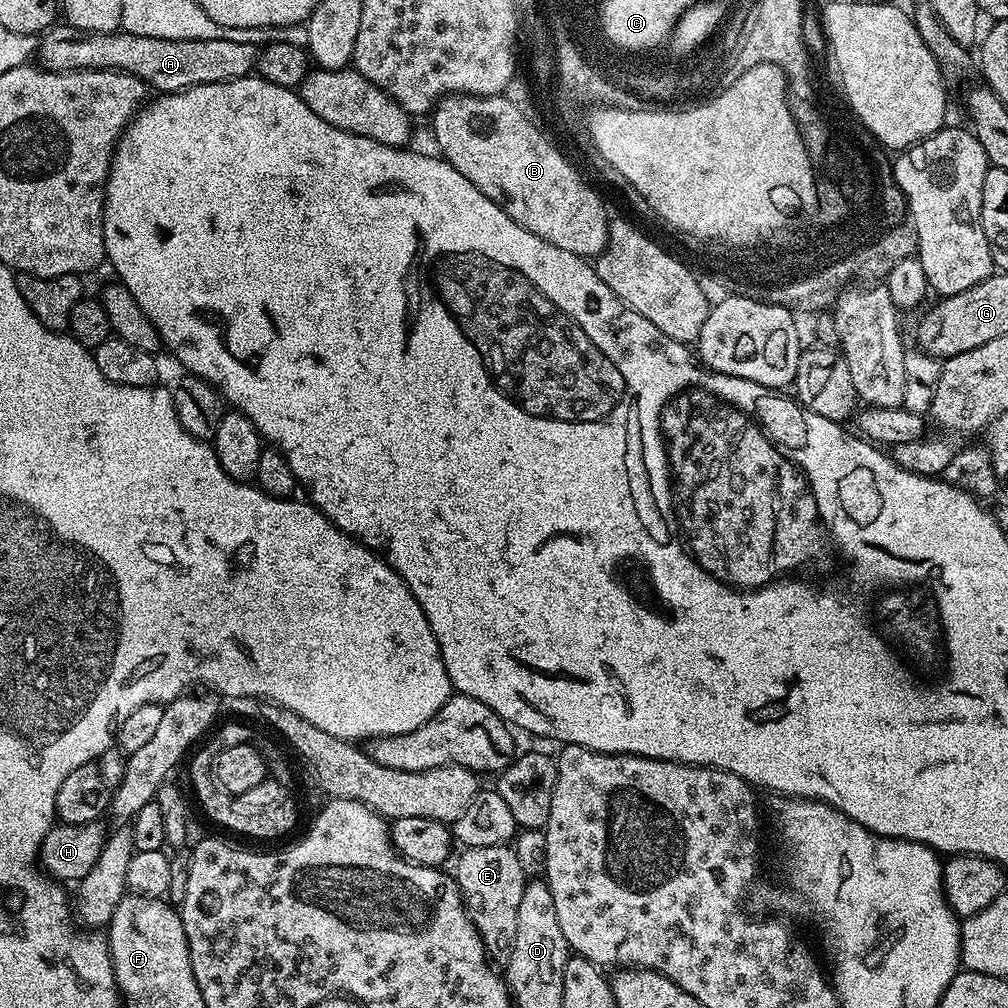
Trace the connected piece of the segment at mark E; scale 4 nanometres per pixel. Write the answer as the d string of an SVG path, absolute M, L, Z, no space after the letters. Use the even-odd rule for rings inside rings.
M508 844L464 848L461 853L454 860L454 879L460 887L464 909L468 911L472 924L478 930L485 949L493 957L503 957L511 949L514 934L518 930L518 906L524 893L525 872L514 848Z

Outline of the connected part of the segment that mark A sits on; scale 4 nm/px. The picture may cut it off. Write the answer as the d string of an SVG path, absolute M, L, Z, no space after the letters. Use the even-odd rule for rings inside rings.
M53 26L39 37L38 59L49 72L83 72L106 68L128 72L160 94L185 92L199 84L237 80L256 67L255 44L226 42L226 38L205 40L163 40L135 36L123 30L84 32L71 26Z

